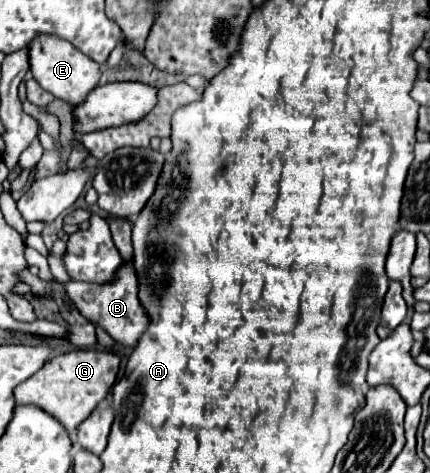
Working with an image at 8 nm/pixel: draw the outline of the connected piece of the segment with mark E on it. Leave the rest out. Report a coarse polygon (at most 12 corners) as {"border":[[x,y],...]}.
{"border":[[42,34],[30,48],[34,80],[78,106],[100,66],[70,42]]}

